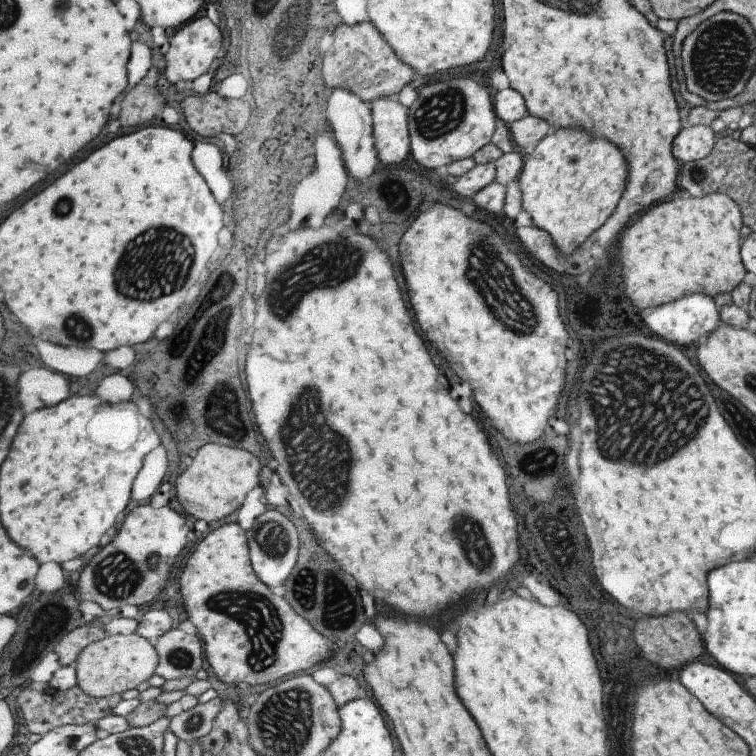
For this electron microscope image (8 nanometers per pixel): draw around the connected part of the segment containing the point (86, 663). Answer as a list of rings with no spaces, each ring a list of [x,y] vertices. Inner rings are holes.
[[[135,633],[132,635],[111,635],[95,641],[79,655],[75,667],[78,672],[78,685],[92,697],[110,697],[123,694],[139,684],[145,684],[156,674],[160,663],[159,651],[148,638]]]

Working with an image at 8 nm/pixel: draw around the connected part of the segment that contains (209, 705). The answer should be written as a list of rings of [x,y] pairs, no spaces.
[[[215,697],[206,703],[199,703],[173,718],[171,731],[183,741],[202,739],[213,728],[216,718],[224,708],[224,700]]]

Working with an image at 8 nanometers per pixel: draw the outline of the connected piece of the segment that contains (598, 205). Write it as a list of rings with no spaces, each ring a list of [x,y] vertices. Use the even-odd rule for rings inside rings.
[[[571,126],[571,130],[552,130],[528,151],[517,180],[523,193],[523,208],[530,213],[533,226],[551,235],[565,260],[609,218],[623,192],[623,182],[628,178],[624,156],[613,144],[607,140],[589,138],[589,134],[573,128],[575,126]]]

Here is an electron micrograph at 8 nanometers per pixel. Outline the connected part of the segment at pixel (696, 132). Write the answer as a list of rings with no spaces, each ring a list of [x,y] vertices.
[[[709,125],[682,127],[673,139],[672,155],[679,164],[702,159],[711,152],[716,138]]]

